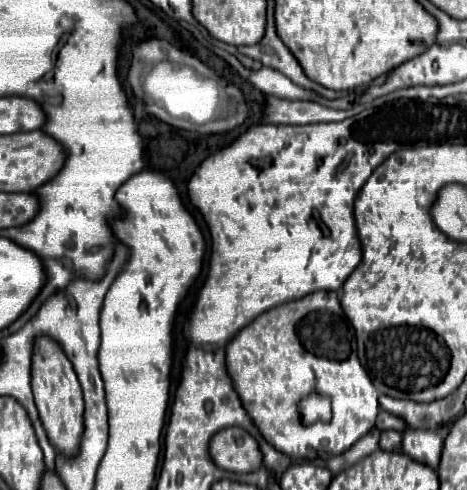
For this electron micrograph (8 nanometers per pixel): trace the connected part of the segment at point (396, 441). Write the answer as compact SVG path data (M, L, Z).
M383 430L379 446L385 452L401 452L401 432L397 432L397 430Z

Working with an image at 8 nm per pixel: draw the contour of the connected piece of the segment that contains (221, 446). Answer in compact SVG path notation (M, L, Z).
M223 428L209 444L213 462L229 472L253 472L261 466L257 442L243 428Z

